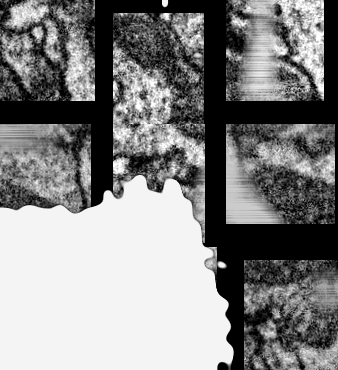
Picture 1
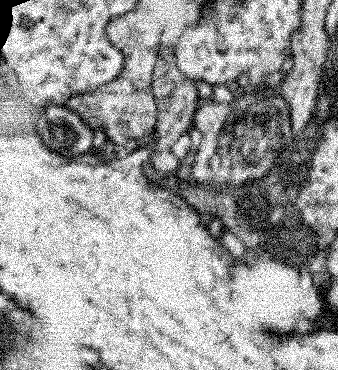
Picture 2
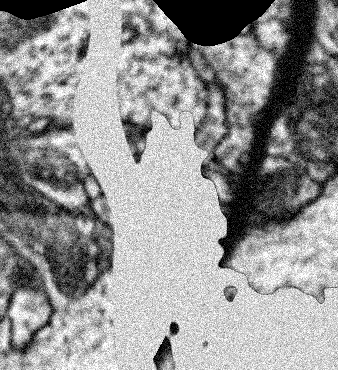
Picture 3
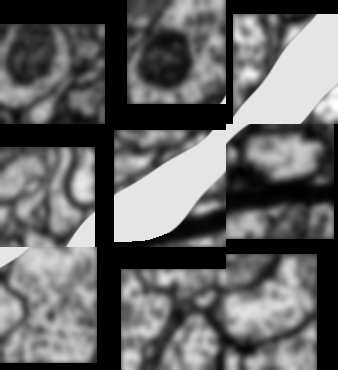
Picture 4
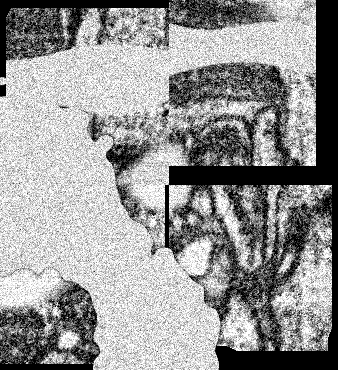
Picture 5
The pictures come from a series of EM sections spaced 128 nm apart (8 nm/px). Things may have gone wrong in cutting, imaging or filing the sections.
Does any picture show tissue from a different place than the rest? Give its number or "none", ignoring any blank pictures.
4

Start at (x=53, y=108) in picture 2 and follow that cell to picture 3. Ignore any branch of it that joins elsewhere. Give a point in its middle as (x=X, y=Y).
(x=275, y=184)

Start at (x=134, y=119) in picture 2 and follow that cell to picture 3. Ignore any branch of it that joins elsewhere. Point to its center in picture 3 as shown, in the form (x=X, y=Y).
(x=257, y=84)

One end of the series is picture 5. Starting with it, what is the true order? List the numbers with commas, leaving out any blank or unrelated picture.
5, 1, 2, 3

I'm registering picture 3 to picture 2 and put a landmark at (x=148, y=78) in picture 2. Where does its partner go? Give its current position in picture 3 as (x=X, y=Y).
(x=238, y=129)

